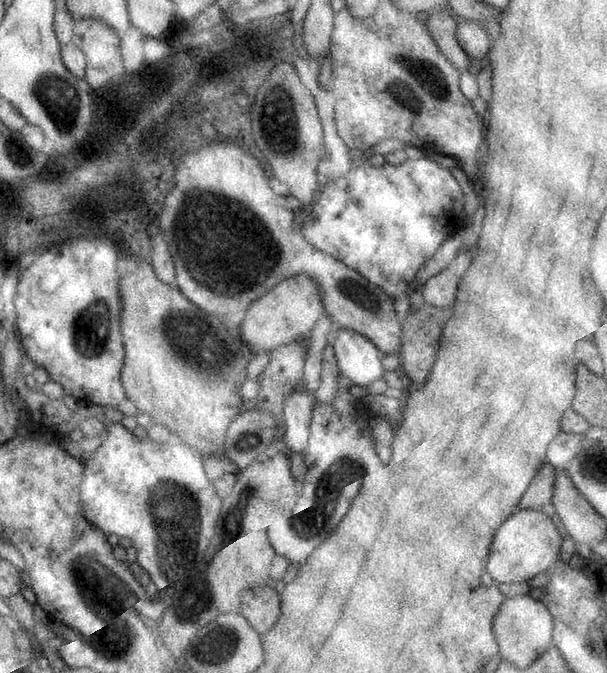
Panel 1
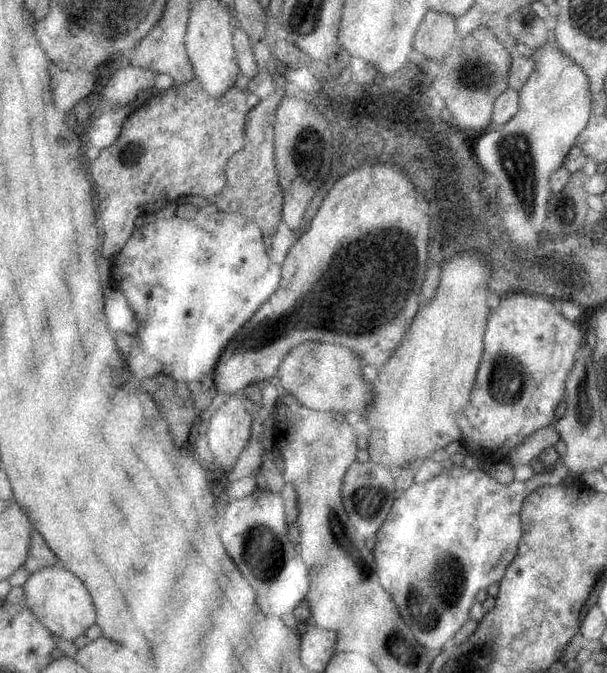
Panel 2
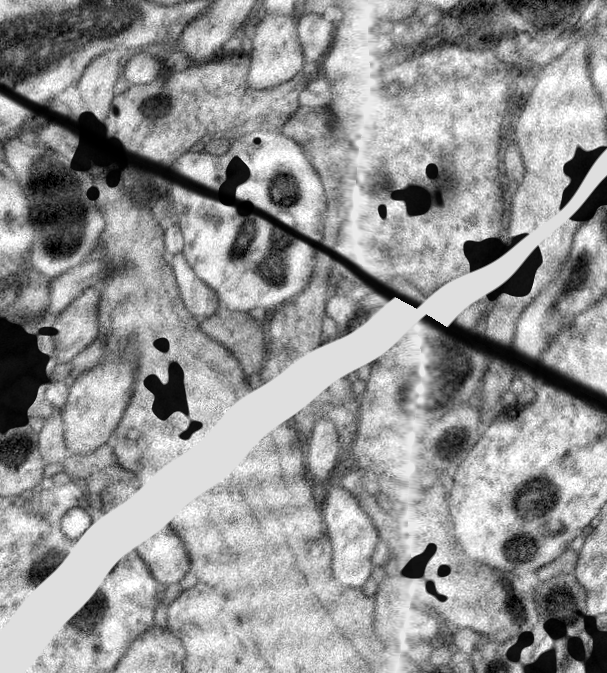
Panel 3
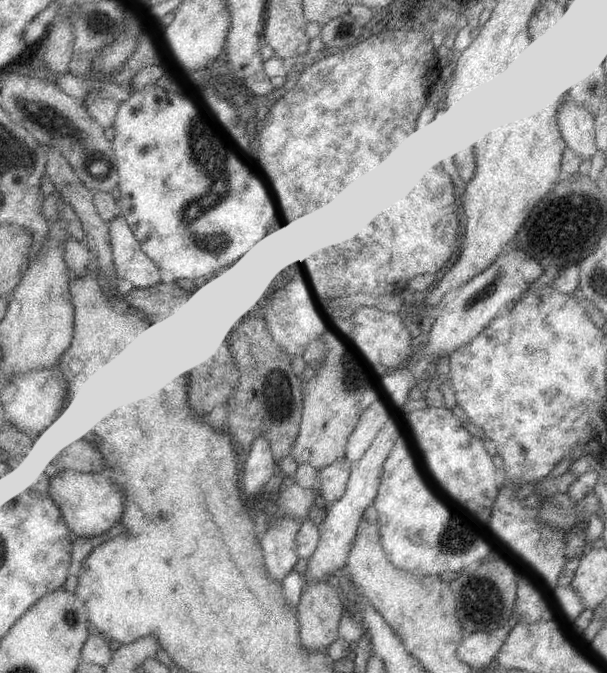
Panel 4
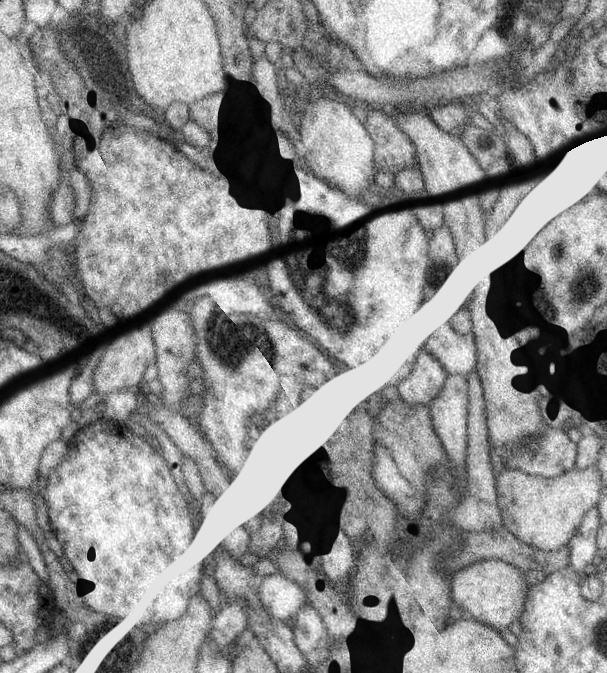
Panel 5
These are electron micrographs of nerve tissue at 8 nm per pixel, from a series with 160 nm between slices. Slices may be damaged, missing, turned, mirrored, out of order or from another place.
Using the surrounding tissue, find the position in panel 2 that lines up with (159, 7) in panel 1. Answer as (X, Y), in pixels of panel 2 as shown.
(418, 51)

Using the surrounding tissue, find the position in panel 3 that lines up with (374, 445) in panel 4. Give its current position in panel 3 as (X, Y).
(450, 455)

